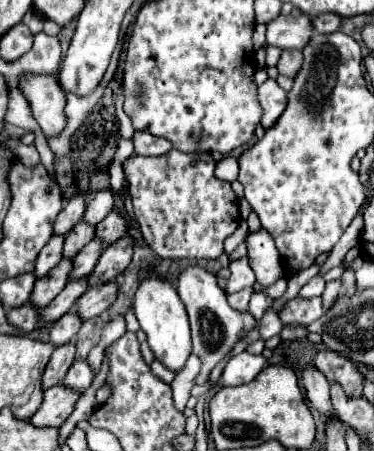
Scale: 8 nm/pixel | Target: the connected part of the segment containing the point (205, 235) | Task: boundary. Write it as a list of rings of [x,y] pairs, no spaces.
[[[169,151],[159,157],[131,157],[123,163],[127,179],[131,181],[133,213],[141,227],[147,245],[165,259],[217,259],[223,253],[225,239],[239,225],[239,203],[231,183],[215,177],[215,159],[211,153],[183,153]]]

